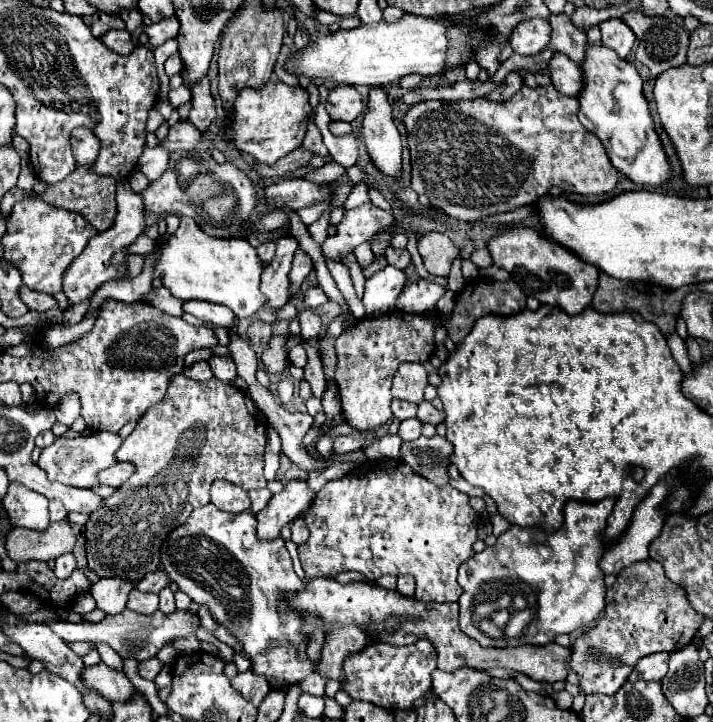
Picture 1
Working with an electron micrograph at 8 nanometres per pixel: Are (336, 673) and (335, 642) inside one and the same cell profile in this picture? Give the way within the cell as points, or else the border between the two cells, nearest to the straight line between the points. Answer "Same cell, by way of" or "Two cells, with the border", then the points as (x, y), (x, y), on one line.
Same cell, by way of (327, 657)

